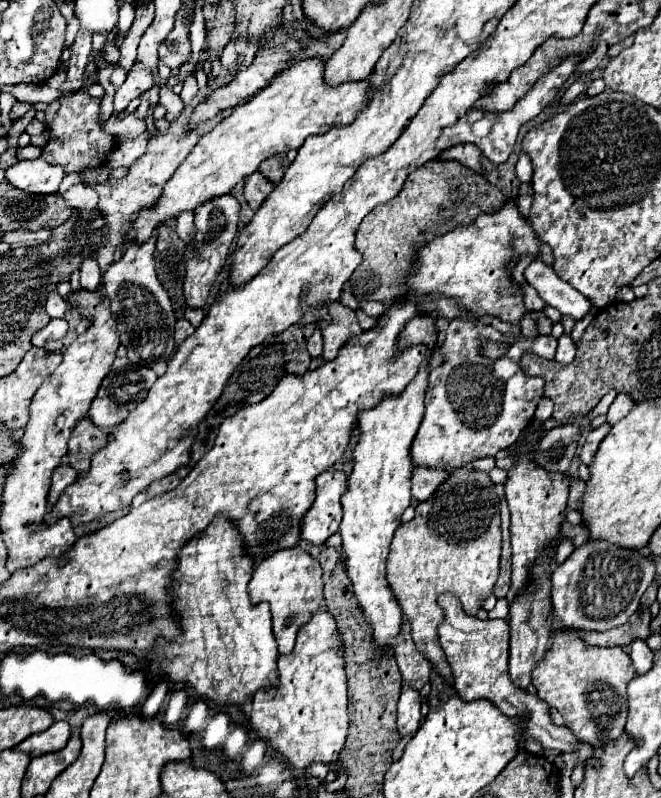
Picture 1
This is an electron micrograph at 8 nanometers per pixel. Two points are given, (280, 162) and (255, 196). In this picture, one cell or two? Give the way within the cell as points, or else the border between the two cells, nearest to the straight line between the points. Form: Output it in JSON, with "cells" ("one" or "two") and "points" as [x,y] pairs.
{"cells":"two","points":[[258,171],[261,172],[261,174],[265,176],[267,180],[271,180],[271,182],[274,182],[276,185]]}

